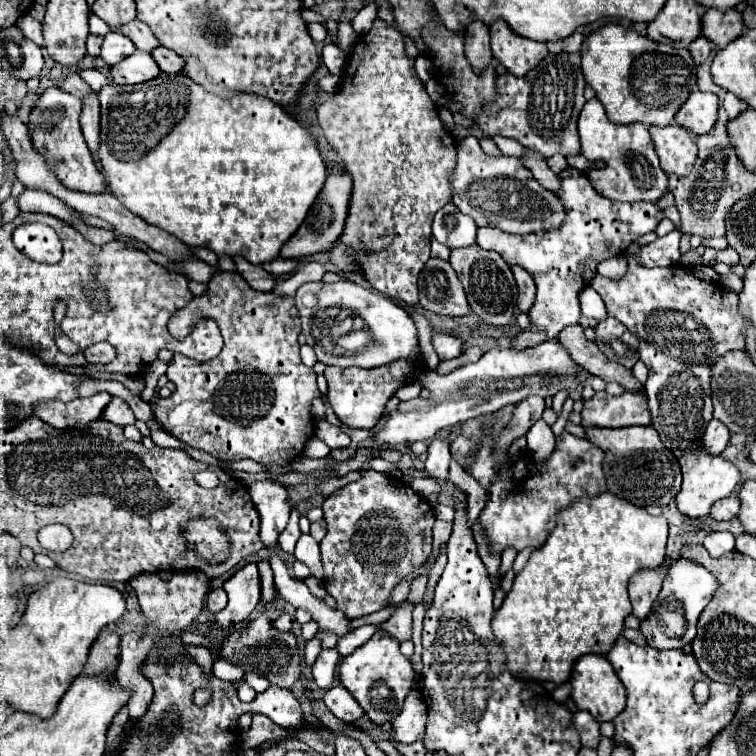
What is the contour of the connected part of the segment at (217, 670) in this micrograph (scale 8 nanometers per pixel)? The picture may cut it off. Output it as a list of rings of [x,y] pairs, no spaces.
[[[216,660],[214,662],[214,676],[220,678],[220,680],[242,680],[244,672],[238,668],[238,666],[232,666],[228,664],[226,660]]]

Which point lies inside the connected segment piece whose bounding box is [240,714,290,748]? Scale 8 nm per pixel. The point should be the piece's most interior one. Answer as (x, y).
(263, 729)

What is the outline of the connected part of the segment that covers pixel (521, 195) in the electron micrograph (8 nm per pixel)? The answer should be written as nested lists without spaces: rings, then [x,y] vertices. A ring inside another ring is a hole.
[[[474,136],[458,144],[458,164],[454,172],[452,202],[470,214],[478,226],[500,228],[510,234],[536,234],[542,230],[556,230],[566,218],[562,200],[546,190],[520,158],[486,156]]]

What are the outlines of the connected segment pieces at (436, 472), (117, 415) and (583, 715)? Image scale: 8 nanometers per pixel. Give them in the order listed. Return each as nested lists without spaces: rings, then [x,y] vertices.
[[[446,430],[442,434],[438,434],[438,438],[434,438],[428,446],[428,458],[424,462],[424,470],[430,478],[438,480],[440,484],[444,484],[448,480],[448,466],[450,466],[450,442],[452,442],[454,432]]]
[[[112,398],[110,406],[102,412],[102,418],[106,418],[108,422],[114,422],[118,426],[128,426],[128,424],[136,422],[134,412],[130,410],[130,406],[122,398]]]
[[[576,712],[572,716],[572,722],[570,722],[578,732],[580,732],[580,742],[582,746],[598,746],[598,740],[600,740],[600,726],[598,722],[590,716],[590,712]]]

